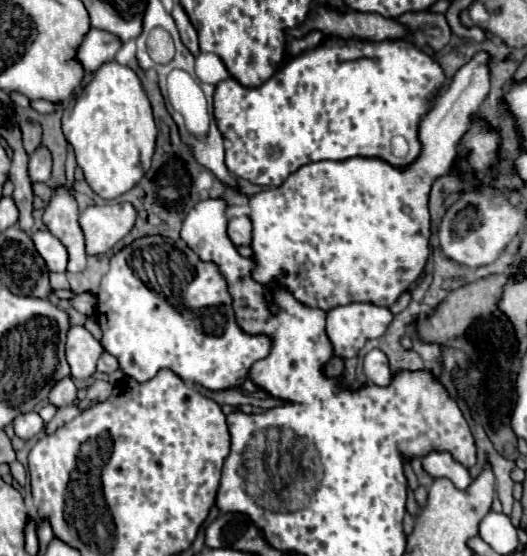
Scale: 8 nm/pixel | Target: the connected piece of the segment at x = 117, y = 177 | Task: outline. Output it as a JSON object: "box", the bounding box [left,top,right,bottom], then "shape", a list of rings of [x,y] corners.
{"box":[63,62,157,200],"shape":[[[117,62],[103,64],[95,72],[95,78],[79,94],[75,94],[69,100],[63,112],[63,134],[75,150],[77,166],[83,170],[87,184],[97,196],[105,200],[113,200],[129,192],[149,170],[155,151],[155,138],[157,138],[157,128],[155,128],[154,116],[151,114],[151,106],[141,88],[137,74],[131,68],[121,66]]]}

